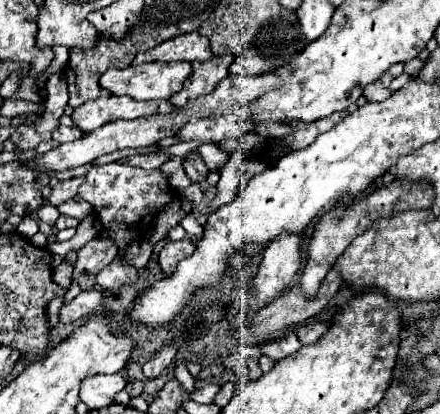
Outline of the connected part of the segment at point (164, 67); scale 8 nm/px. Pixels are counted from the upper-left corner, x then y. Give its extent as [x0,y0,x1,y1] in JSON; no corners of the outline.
[101,61,191,101]

